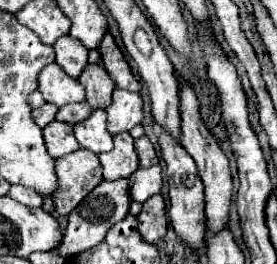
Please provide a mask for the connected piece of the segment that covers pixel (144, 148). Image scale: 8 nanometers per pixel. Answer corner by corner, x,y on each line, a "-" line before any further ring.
141,136
141,138
135,140
135,152
139,156
139,166
141,168
149,168
149,166
153,166
153,164
159,162
155,146
151,144
151,140
147,136

